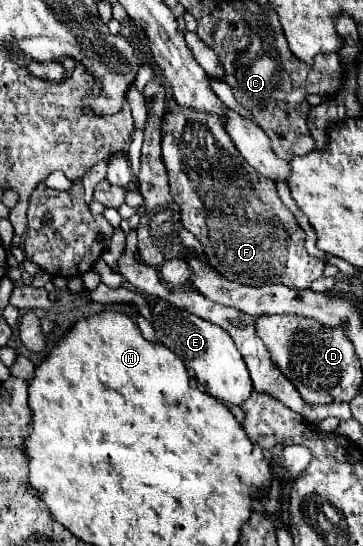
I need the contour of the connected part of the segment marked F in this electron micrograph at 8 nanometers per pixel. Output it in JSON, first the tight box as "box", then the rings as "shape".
{"box":[162,105,326,289],"shape":[[[174,105],[162,119],[162,159],[170,177],[170,193],[180,207],[182,225],[202,243],[208,263],[214,269],[226,269],[238,283],[252,287],[282,283],[290,289],[308,289],[312,281],[324,275],[326,261],[308,255],[304,249],[304,231],[290,209],[280,201],[276,183],[258,175],[254,167],[240,157],[218,115]]]}

